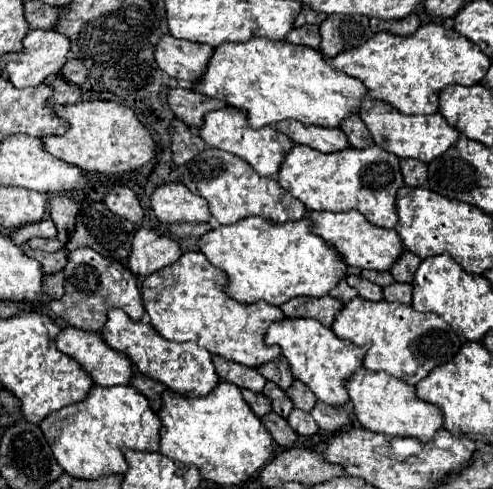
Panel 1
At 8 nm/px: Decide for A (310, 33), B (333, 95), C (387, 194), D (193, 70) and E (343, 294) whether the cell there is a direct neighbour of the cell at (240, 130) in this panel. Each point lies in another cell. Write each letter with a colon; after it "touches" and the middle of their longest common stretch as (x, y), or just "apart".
A: apart
B: touches (248, 117)
C: touches (282, 160)
D: apart
E: apart

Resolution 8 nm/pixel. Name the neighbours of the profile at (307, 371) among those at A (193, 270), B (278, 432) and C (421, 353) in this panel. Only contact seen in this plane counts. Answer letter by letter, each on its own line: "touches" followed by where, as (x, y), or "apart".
A: touches (273, 343)
B: apart
C: touches (351, 342)

